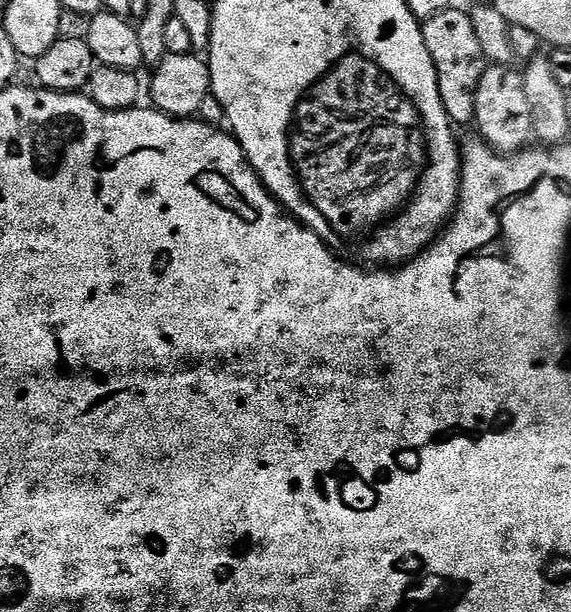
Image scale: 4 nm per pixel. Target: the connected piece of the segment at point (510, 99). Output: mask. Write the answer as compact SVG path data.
M511 64L484 65L475 89L475 120L484 143L501 154L512 154L522 149L532 137L529 102L525 100L522 73Z

